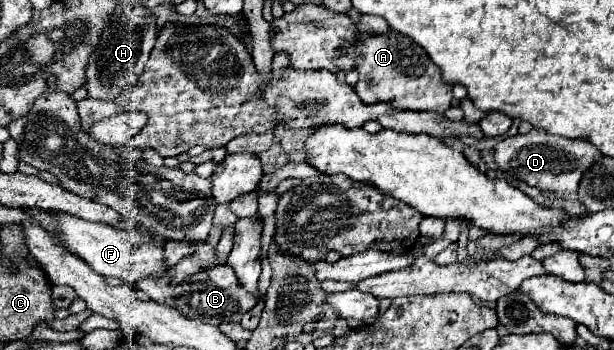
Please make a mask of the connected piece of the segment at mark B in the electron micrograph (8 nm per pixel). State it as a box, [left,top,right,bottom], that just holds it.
[173,265,257,325]

